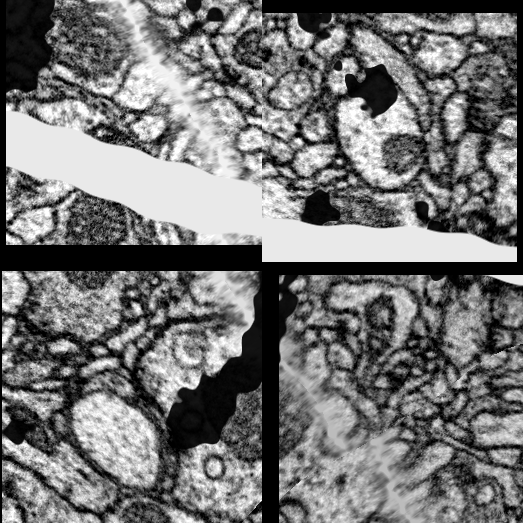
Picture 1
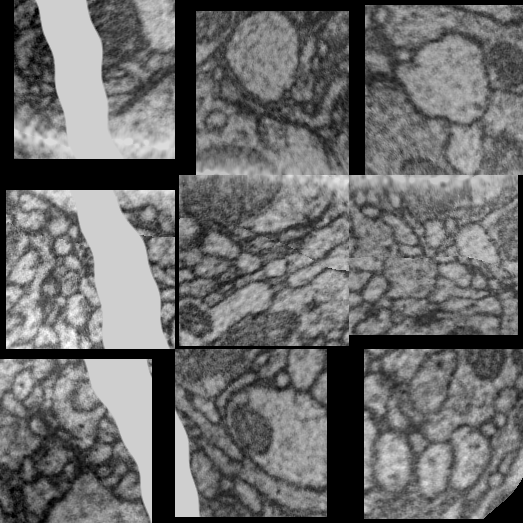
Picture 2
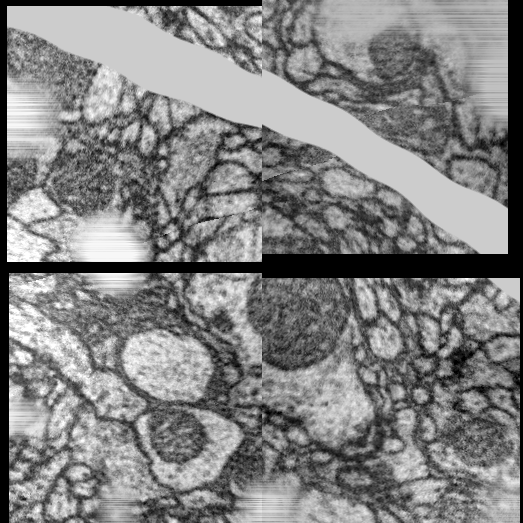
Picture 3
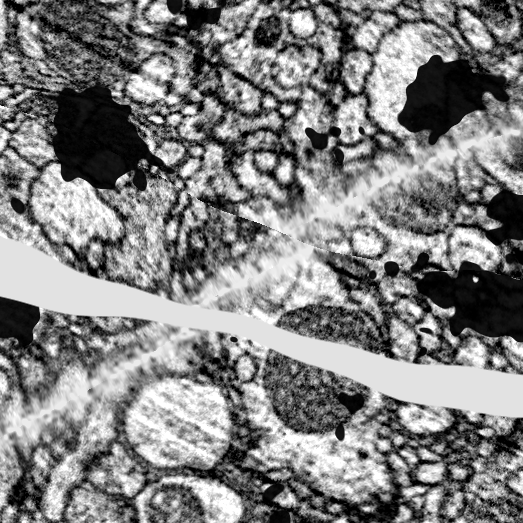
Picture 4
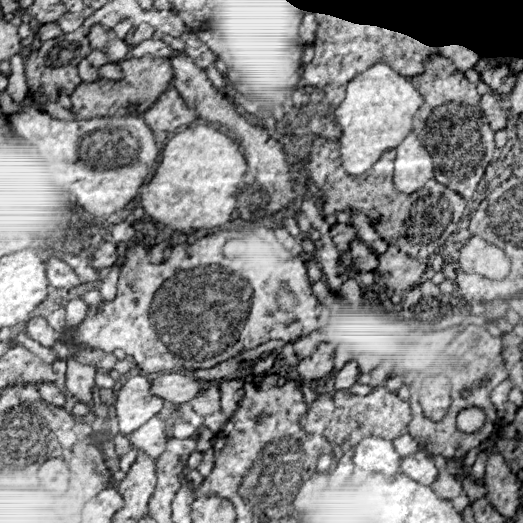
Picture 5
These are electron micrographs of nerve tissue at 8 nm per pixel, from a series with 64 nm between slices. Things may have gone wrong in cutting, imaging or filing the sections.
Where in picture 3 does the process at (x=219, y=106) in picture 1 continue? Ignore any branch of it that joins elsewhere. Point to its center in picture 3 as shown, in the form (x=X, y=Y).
(x=189, y=165)

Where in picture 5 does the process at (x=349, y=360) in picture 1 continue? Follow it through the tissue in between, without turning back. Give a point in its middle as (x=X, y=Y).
(x=204, y=404)

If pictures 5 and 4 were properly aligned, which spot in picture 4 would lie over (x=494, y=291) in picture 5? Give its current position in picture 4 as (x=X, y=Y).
(x=184, y=60)

